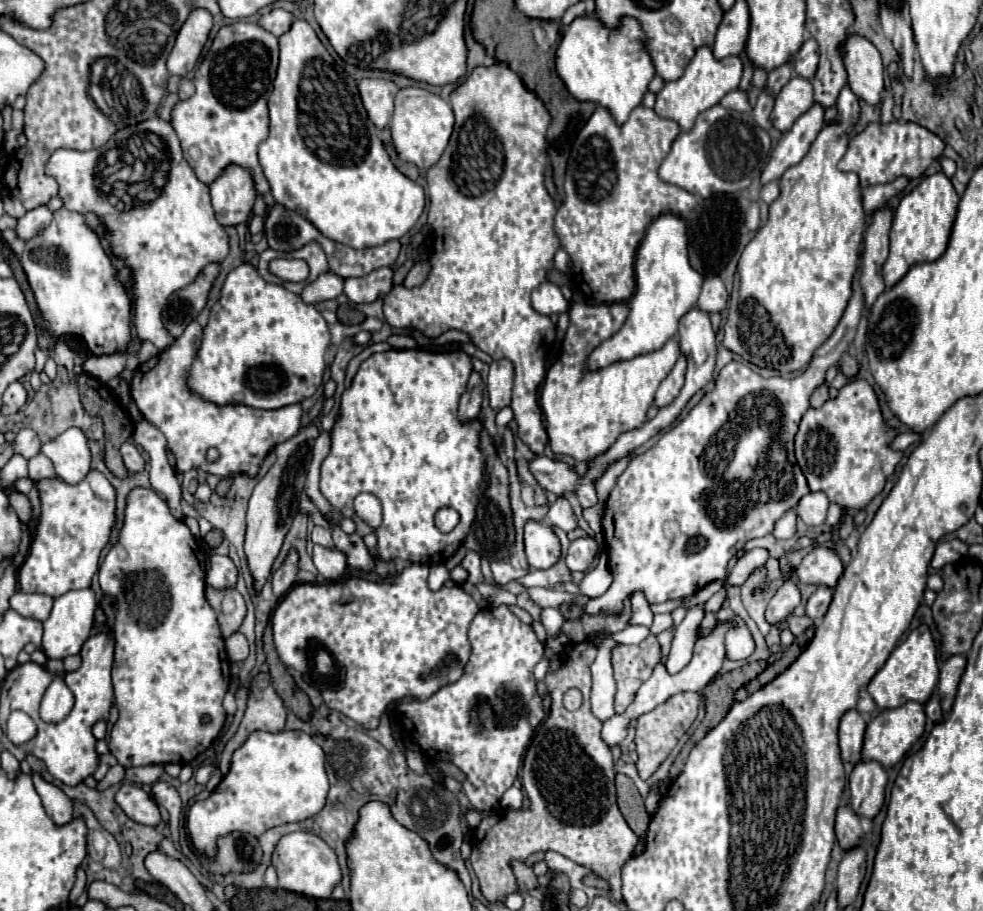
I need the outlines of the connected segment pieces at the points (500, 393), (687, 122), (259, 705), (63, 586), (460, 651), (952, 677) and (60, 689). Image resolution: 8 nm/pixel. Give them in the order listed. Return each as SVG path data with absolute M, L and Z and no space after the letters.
M508 359L492 361L486 389L488 389L488 401L494 411L500 411L510 405L510 393L512 393L512 381L514 381L514 367Z
M700 47L696 51L696 55L692 57L690 65L686 67L684 75L678 81L666 83L662 87L662 91L656 95L656 105L654 111L664 117L664 119L672 119L680 125L682 131L690 131L694 127L696 117L714 107L726 93L734 91L740 83L742 77L742 61L740 57L726 57L726 59L714 59L712 49L710 47Z
M263 689L257 695L248 695L242 723L240 723L236 735L232 739L228 739L226 745L224 745L224 753L222 753L222 759L220 759L220 765L218 765L222 775L228 773L232 753L246 741L246 737L252 731L260 729L260 731L278 733L278 731L284 729L286 707L273 689L269 689L268 692L268 695L264 695Z
M90 471L80 483L68 485L60 479L38 481L40 517L32 535L28 557L18 569L22 593L44 593L60 597L72 589L88 589L98 571L100 553L110 539L116 511L116 491L100 471Z
M410 565L394 579L382 583L362 585L362 579L356 577L346 583L296 583L271 617L274 647L280 661L300 673L310 673L308 647L316 643L324 645L344 677L340 685L328 685L322 689L324 703L354 719L364 729L376 729L380 715L394 701L404 697L424 701L432 697L438 689L462 677L466 661L470 659L468 627L480 607L460 585L430 591L426 575L426 565Z
M952 655L942 667L940 667L940 683L938 683L938 691L940 691L940 705L942 711L948 713L952 709L954 703L954 695L960 683L960 677L964 673L966 667L966 657L962 655Z
M50 659L46 663L46 669L54 675L50 687L46 689L42 703L40 703L40 717L48 723L62 721L73 708L73 694L64 683L64 667L62 661Z

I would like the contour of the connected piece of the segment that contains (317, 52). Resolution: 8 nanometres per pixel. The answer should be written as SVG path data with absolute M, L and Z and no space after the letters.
M292 21L280 41L280 65L274 91L268 98L269 135L260 143L258 159L278 205L306 217L324 237L366 249L404 237L424 211L424 191L404 177L390 161L376 127L370 123L360 101L356 81L334 65L314 29L306 21Z

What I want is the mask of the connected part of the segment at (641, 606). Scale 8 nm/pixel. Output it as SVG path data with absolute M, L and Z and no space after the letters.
M632 593L630 601L632 601L632 617L630 617L628 625L646 625L646 627L650 627L654 613L650 611L646 597L642 593Z

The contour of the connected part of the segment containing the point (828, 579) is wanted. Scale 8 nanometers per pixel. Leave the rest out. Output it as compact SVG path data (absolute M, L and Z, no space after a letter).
M814 547L814 551L808 553L796 569L796 579L806 585L824 585L834 589L842 573L842 561L832 549Z

